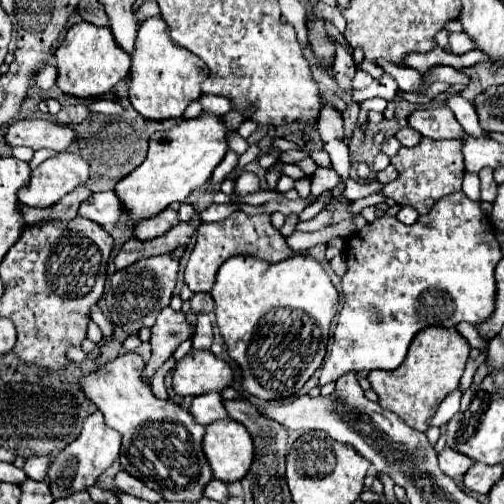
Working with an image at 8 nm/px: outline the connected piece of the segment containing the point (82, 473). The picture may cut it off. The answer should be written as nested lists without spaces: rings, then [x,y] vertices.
[[[94,411],[84,419],[82,433],[76,437],[76,441],[70,443],[64,451],[60,451],[48,469],[50,491],[54,499],[60,499],[60,495],[70,495],[72,491],[84,491],[86,487],[94,485],[98,475],[104,473],[114,463],[118,453],[120,453],[120,433],[106,427],[100,411]]]

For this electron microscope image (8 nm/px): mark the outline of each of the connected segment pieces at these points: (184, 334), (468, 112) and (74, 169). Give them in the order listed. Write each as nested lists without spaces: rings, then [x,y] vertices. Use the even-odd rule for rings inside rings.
[[[164,307],[150,331],[152,331],[150,339],[152,357],[144,369],[144,379],[148,381],[154,375],[154,371],[162,367],[166,359],[170,359],[170,355],[178,349],[178,345],[196,333],[196,327],[186,321],[186,315],[182,311]]]
[[[448,93],[446,101],[442,103],[444,107],[448,107],[454,117],[458,119],[458,123],[462,125],[462,129],[472,135],[472,137],[490,137],[478,123],[478,117],[476,117],[476,111],[472,107],[472,103],[468,99],[464,99],[460,93]]]
[[[58,153],[32,171],[28,185],[18,191],[18,201],[28,207],[52,207],[74,187],[86,183],[88,173],[90,167],[78,153]]]

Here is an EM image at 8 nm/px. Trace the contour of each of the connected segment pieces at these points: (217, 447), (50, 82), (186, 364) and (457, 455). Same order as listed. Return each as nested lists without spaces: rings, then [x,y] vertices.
[[[224,419],[206,427],[204,453],[208,455],[214,479],[232,483],[248,473],[254,459],[254,443],[242,423]]]
[[[46,65],[46,67],[42,67],[42,69],[36,73],[36,79],[34,79],[34,81],[38,83],[38,87],[40,87],[42,91],[48,91],[50,87],[56,85],[56,77],[58,77],[56,67]]]
[[[192,349],[184,359],[176,363],[172,385],[182,397],[204,395],[210,391],[222,391],[234,381],[232,367],[212,355],[210,351]]]
[[[444,447],[438,455],[438,461],[440,461],[440,469],[454,479],[462,477],[470,469],[470,465],[474,465],[474,461],[468,455],[464,455],[452,447]]]

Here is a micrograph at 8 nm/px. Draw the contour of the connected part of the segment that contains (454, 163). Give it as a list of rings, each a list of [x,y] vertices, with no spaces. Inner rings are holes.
[[[422,137],[420,143],[414,147],[402,147],[392,157],[392,165],[396,167],[398,177],[396,181],[384,185],[382,193],[388,199],[394,199],[398,205],[408,205],[416,209],[420,215],[426,215],[438,199],[462,189],[462,167],[464,167],[462,139],[436,141]]]

